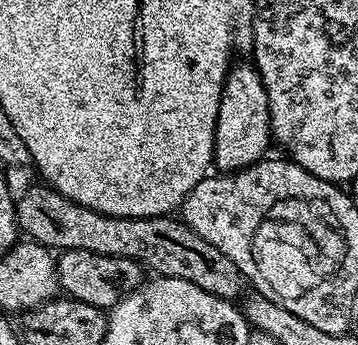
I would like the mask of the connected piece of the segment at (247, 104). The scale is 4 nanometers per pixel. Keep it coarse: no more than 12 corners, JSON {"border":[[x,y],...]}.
{"border":[[233,63],[212,155],[224,174],[249,168],[273,140],[264,79]]}

